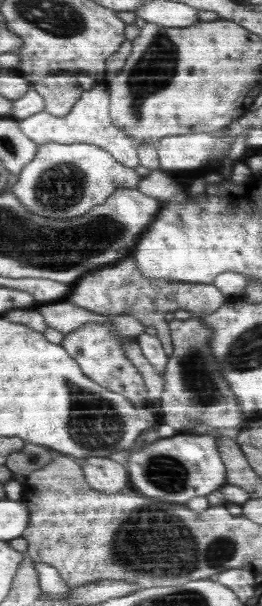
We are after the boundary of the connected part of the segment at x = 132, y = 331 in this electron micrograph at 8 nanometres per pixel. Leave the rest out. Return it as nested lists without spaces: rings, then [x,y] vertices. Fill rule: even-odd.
[[[129,314],[121,316],[108,316],[107,322],[87,322],[81,328],[73,330],[71,334],[65,334],[61,340],[61,346],[71,355],[71,358],[82,368],[83,374],[88,375],[94,382],[107,388],[109,391],[125,395],[136,405],[145,404],[145,398],[149,398],[148,388],[145,388],[145,380],[142,373],[130,362],[123,350],[123,340],[136,338],[145,334],[146,325],[139,322]]]

